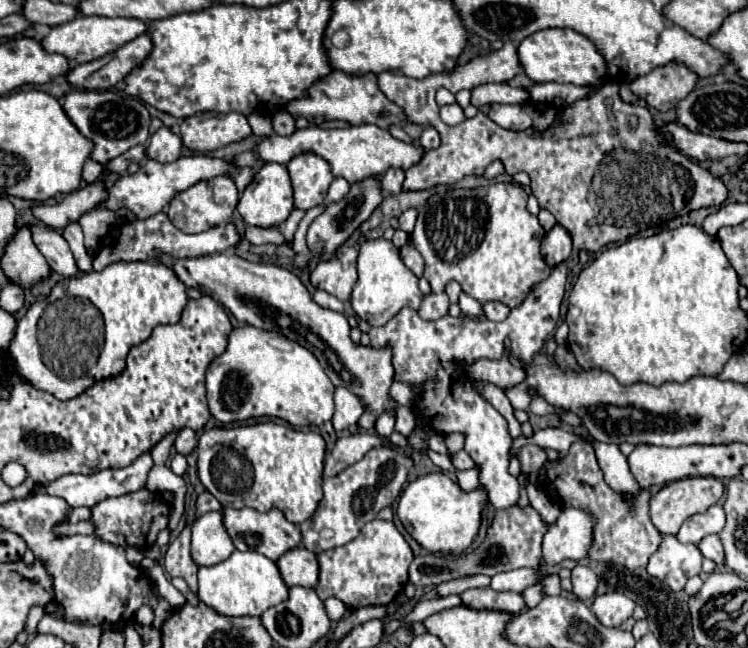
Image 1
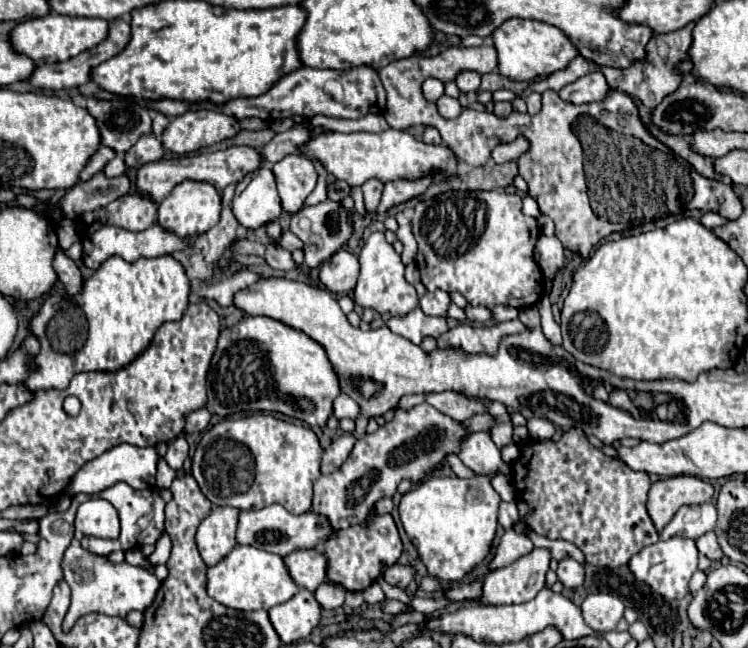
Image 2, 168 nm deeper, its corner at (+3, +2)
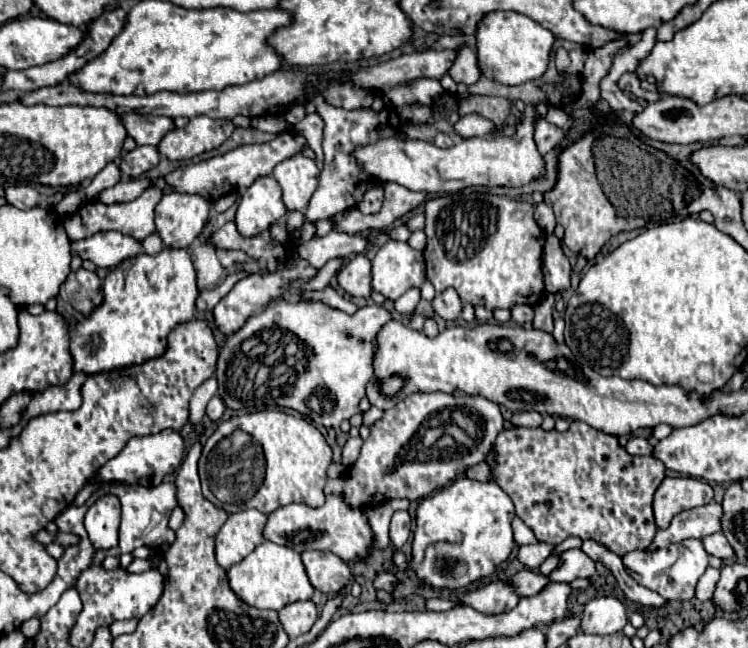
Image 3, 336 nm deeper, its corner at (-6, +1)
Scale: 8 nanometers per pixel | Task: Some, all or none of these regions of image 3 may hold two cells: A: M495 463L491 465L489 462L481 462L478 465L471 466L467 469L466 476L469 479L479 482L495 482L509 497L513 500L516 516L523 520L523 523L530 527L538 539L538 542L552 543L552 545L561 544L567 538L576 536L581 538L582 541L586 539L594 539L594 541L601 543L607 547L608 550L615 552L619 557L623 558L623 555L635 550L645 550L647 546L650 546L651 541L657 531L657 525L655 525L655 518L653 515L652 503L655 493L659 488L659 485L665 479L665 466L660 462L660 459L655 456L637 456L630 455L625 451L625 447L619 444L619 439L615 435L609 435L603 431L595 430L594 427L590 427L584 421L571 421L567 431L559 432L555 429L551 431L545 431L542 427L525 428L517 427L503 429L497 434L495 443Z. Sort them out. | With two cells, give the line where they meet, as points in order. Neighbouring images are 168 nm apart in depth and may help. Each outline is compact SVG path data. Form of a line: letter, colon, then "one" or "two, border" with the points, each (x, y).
A: one

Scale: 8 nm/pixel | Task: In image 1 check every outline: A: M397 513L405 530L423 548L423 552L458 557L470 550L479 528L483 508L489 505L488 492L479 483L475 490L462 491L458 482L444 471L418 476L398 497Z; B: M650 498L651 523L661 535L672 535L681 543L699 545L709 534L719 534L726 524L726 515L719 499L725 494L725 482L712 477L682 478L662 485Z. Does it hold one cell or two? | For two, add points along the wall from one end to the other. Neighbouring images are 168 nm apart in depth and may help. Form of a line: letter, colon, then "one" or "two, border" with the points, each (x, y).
A: one
B: two, border (718, 503), (710, 505), (702, 512), (690, 515), (681, 524), (675, 535)

